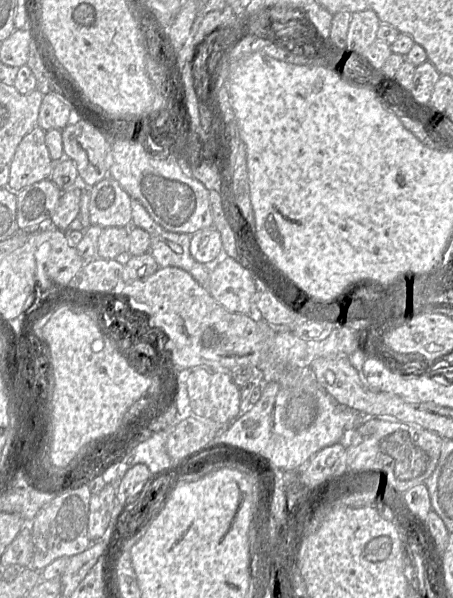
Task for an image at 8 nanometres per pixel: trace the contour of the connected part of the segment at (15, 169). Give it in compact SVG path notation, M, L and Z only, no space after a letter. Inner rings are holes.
M37 126L23 137L9 164L7 188L19 192L28 185L50 179L55 162L50 157L45 135L46 131Z

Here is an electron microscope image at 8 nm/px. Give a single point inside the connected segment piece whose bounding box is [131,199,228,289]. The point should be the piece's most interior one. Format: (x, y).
(169, 248)

